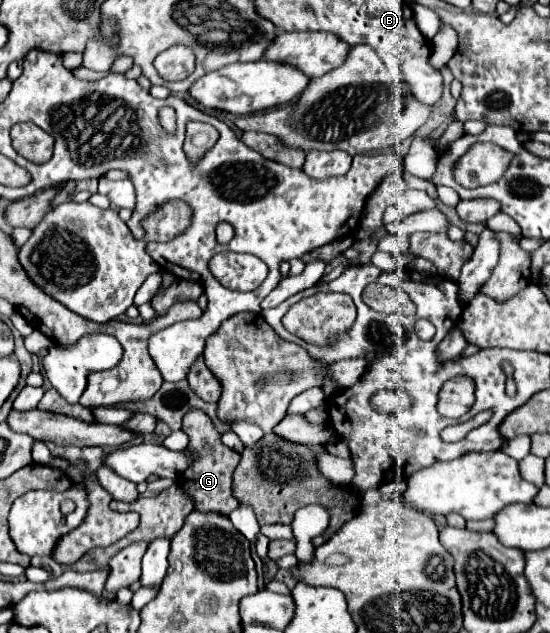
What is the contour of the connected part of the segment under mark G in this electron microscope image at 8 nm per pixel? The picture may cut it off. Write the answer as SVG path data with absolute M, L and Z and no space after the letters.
M189 408L189 412L183 416L183 432L189 436L189 450L199 454L197 462L189 466L179 478L177 484L185 488L185 492L195 500L195 508L201 512L219 512L219 514L229 514L231 510L237 508L237 498L231 492L231 476L233 470L237 468L241 456L239 452L227 448L221 444L221 434L217 432L213 420L201 410L201 408Z

